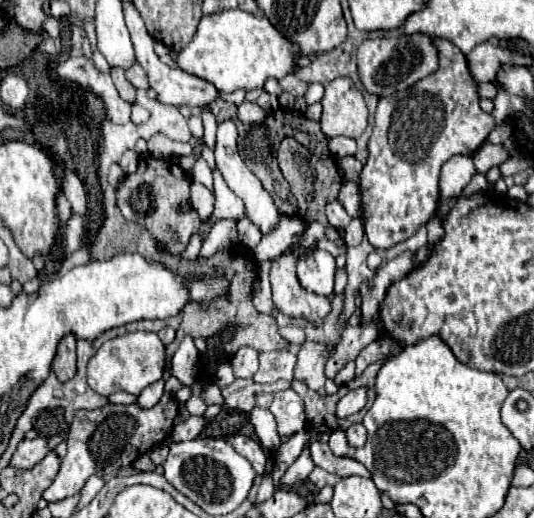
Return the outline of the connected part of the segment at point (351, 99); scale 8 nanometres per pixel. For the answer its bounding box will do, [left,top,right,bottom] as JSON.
[320,77,368,139]

